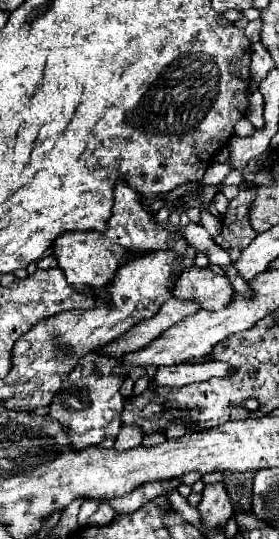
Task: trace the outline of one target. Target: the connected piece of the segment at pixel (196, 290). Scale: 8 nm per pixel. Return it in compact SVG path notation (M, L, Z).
M191 266L179 276L173 296L181 302L197 302L203 310L221 310L231 302L233 288L221 274Z

